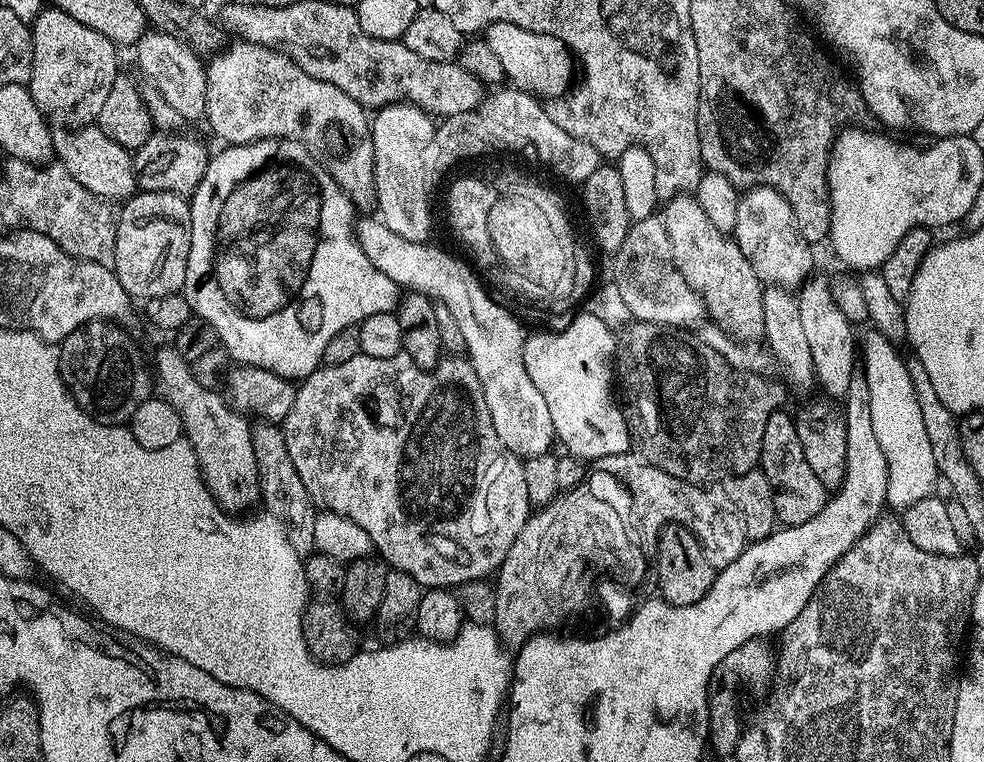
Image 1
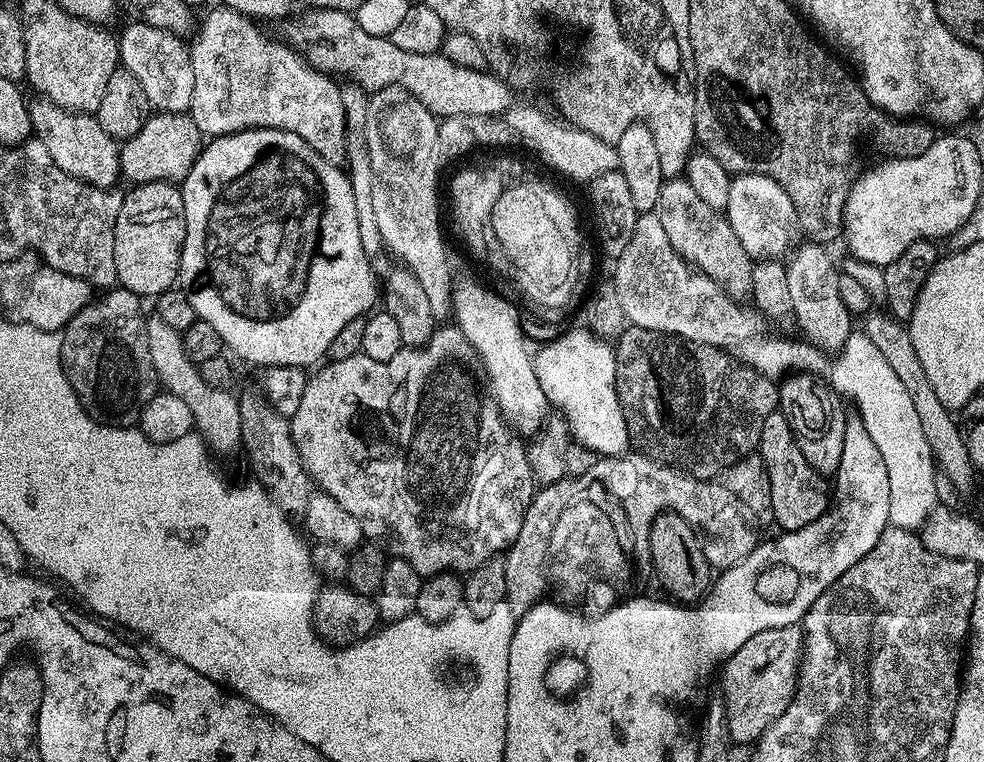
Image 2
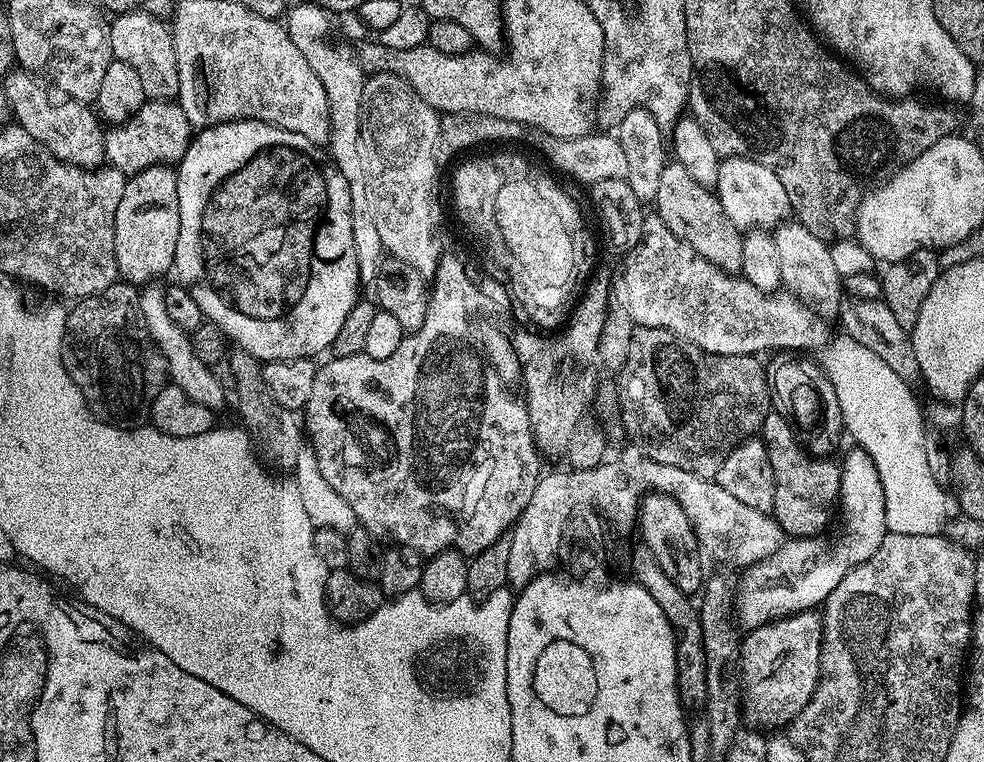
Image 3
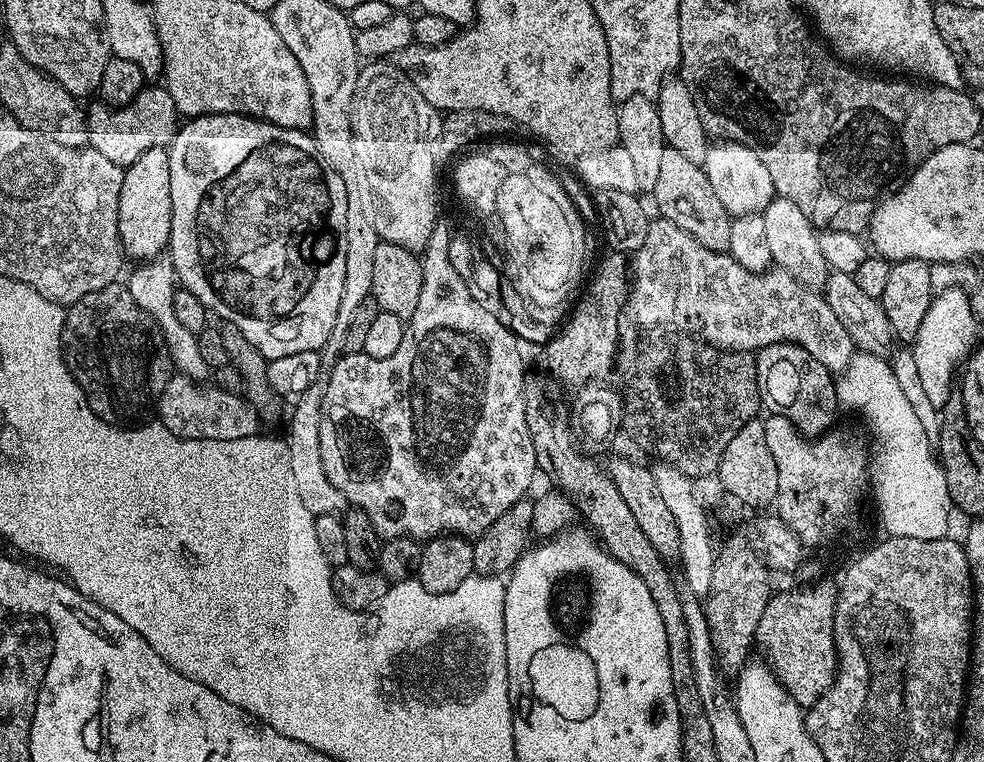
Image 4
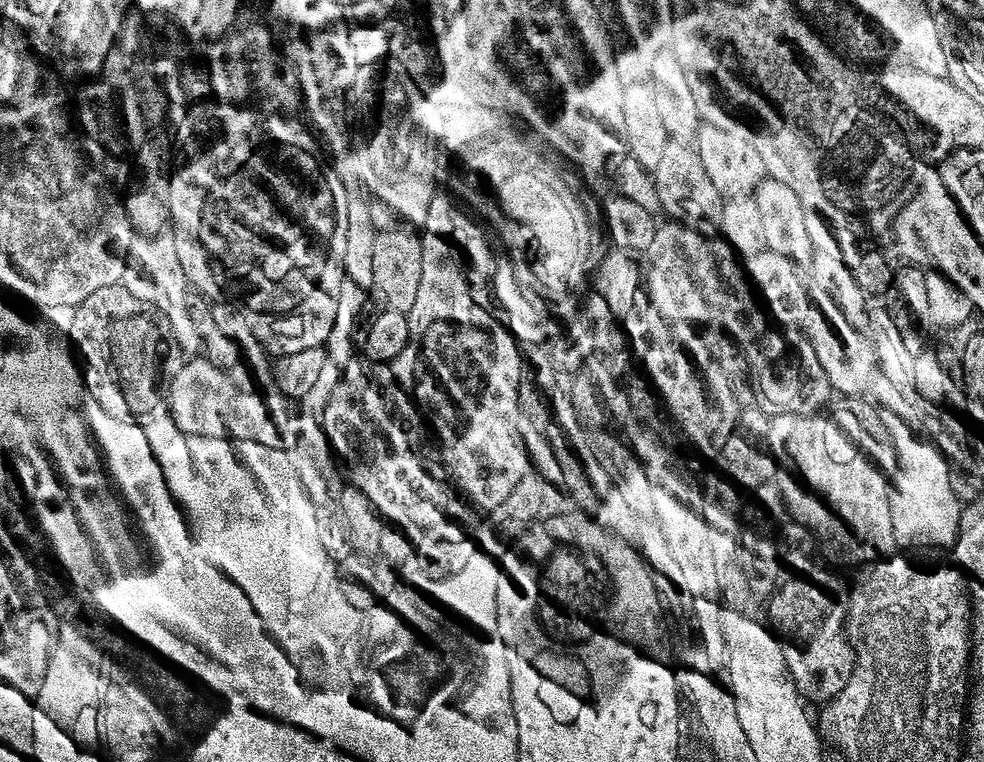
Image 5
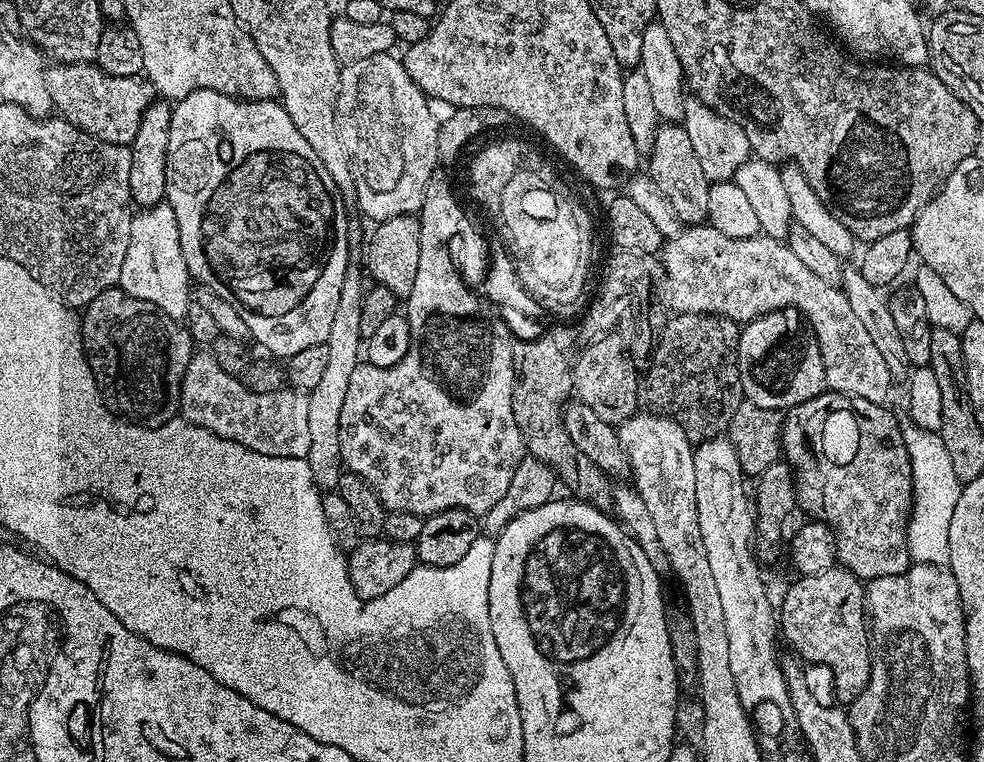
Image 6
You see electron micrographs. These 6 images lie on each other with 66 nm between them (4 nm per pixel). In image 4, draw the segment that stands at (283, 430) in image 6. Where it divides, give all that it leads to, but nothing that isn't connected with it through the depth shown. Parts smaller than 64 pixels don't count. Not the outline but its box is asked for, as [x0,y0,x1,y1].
[158,374,261,440]

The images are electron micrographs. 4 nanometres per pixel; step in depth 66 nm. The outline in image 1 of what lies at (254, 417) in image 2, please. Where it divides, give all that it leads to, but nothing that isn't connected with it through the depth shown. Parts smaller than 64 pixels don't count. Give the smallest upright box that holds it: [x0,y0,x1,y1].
[252,422,318,558]

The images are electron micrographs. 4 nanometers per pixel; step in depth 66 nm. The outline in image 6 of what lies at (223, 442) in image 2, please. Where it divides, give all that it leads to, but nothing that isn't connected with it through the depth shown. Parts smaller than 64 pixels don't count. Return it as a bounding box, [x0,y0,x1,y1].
[119,202,190,318]

